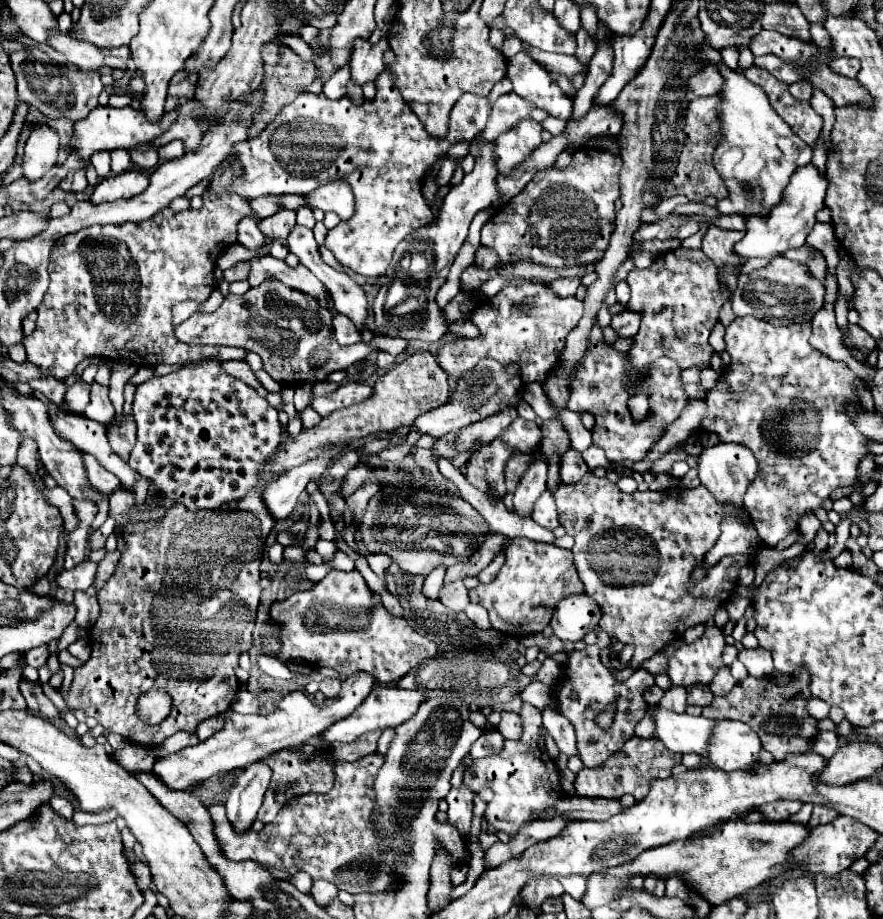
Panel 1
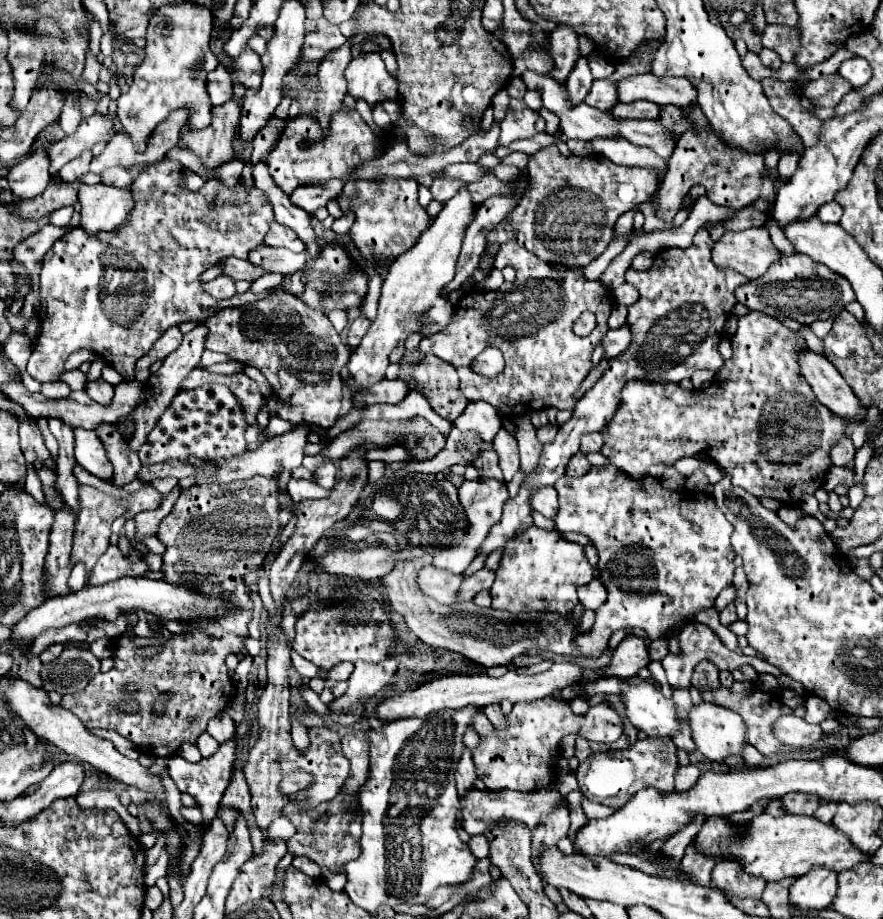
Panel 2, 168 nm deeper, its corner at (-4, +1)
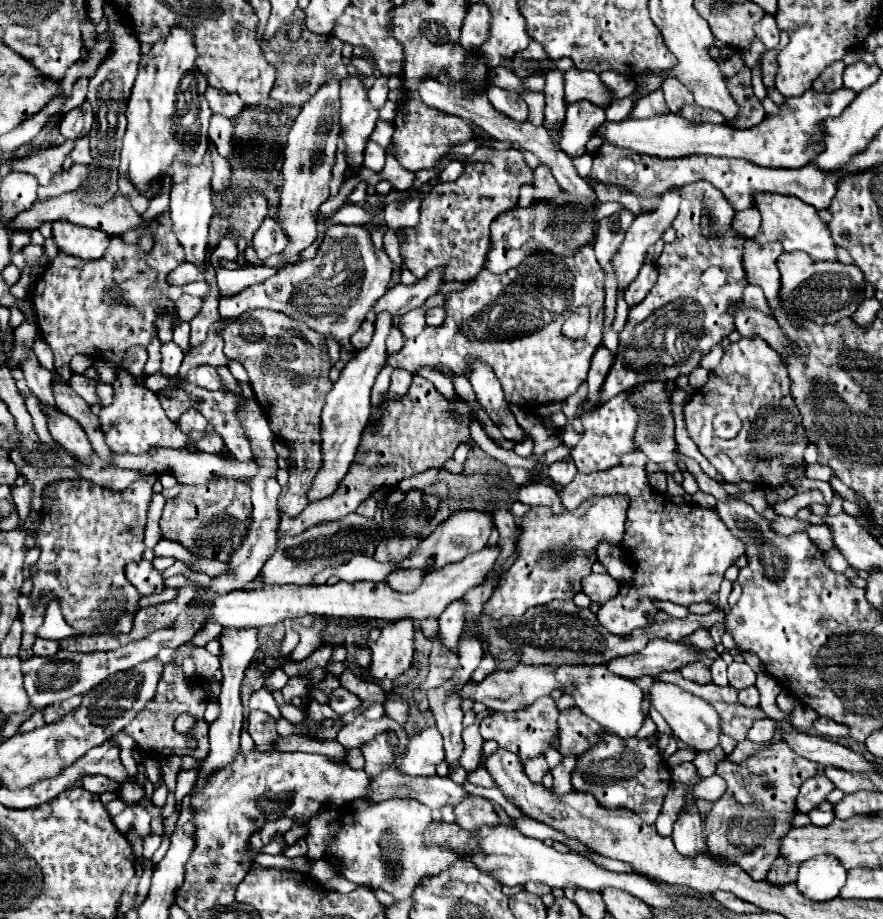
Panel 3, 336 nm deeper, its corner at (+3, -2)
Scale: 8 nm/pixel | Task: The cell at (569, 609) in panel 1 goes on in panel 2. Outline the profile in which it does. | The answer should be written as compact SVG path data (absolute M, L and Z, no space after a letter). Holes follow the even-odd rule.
M595 578L595 580L591 580L591 584L585 584L583 588L579 588L577 596L579 596L579 602L583 604L585 610L595 612L599 606L603 606L603 602L607 598L607 590L605 590L603 582L599 578Z

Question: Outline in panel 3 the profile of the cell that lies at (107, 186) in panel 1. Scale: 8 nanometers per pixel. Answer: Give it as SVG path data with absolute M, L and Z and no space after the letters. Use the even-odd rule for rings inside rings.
M64 221L52 223L52 237L54 237L58 251L78 257L82 261L100 259L110 243L108 235L104 235L102 231L76 227Z

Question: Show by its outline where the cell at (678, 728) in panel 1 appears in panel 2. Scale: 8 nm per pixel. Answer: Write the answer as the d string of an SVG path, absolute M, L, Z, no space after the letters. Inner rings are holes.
M649 684L623 688L621 700L627 706L627 718L649 738L673 738L679 730L681 716L673 698L665 698Z

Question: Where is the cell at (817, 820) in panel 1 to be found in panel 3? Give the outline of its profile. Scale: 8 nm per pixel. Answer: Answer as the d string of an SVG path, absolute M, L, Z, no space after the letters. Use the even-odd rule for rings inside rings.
M824 801L816 809L810 811L810 819L814 825L828 825L834 819L834 805Z

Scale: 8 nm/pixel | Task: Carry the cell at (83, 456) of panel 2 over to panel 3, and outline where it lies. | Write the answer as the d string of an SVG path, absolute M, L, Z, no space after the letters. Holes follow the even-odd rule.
M40 403L42 413L46 415L48 421L48 429L52 433L52 437L62 445L68 447L68 453L72 453L74 457L78 457L84 465L88 465L88 457L92 453L92 447L88 443L88 437L84 435L84 429L68 415L64 415L60 409L56 407L48 407L44 403Z

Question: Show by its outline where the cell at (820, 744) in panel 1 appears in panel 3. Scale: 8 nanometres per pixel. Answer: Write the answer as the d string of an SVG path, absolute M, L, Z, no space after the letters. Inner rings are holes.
M756 719L752 723L752 727L748 729L746 739L754 741L754 743L768 743L774 737L774 727L770 725L772 723L770 719L764 719L764 723L768 723L768 727L762 727L762 719Z

